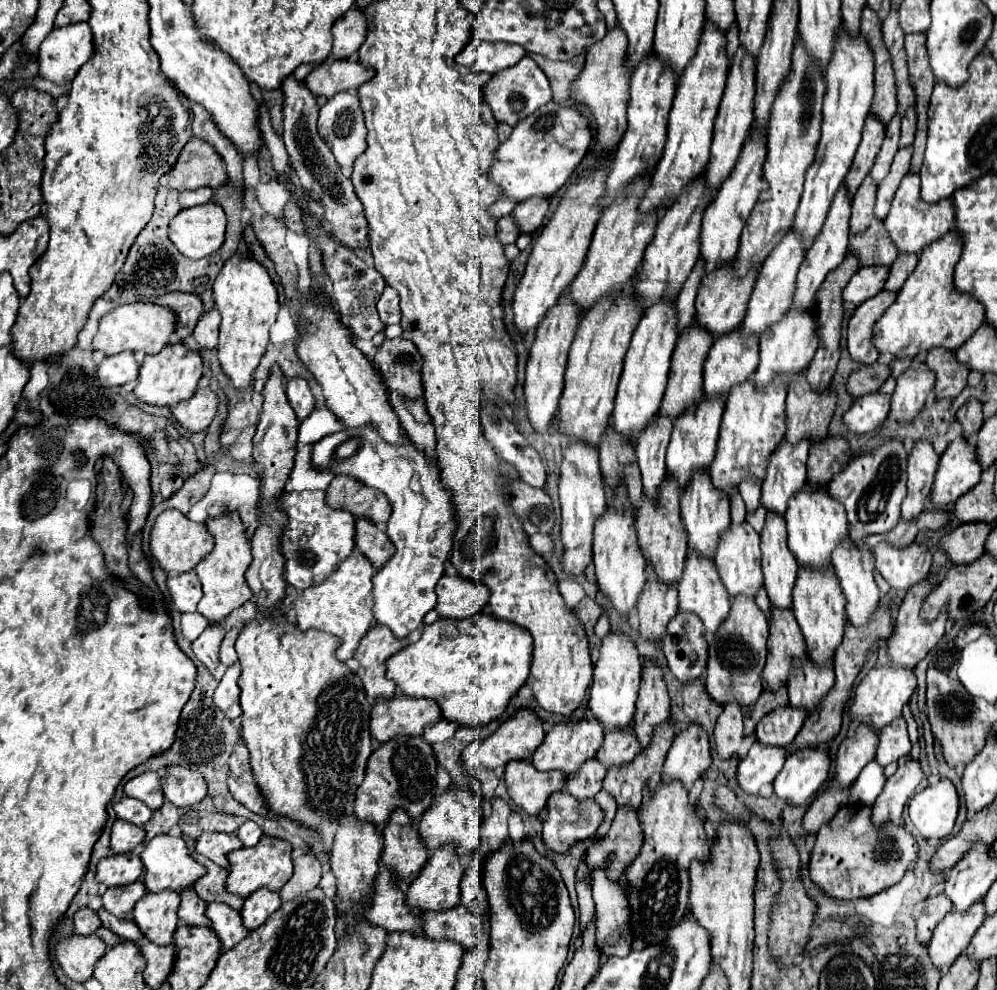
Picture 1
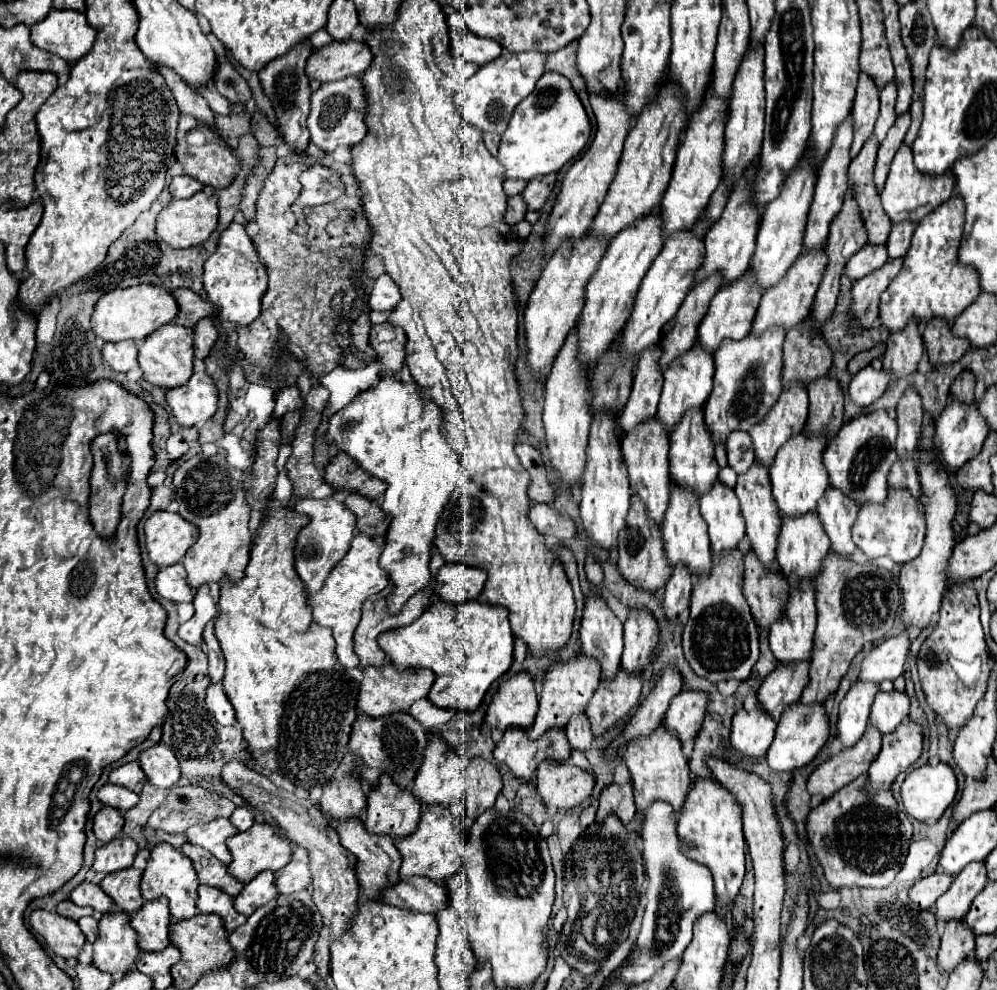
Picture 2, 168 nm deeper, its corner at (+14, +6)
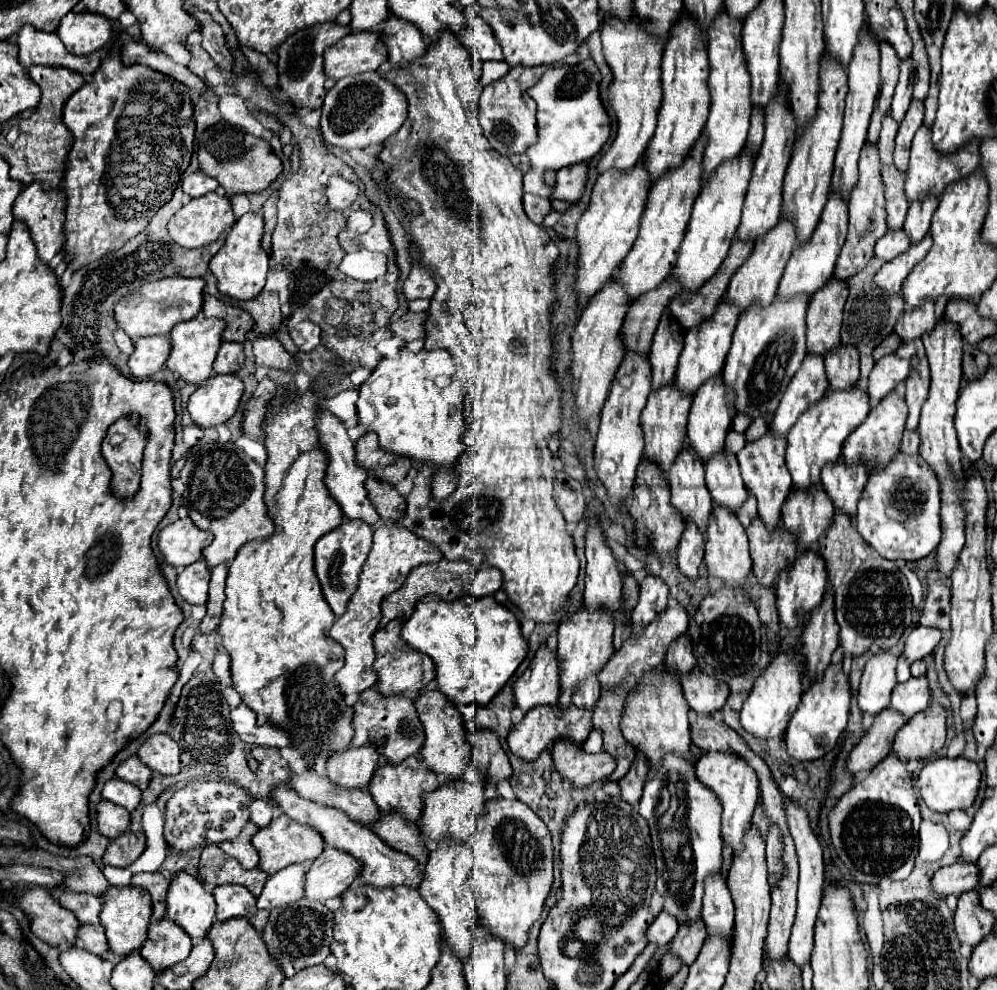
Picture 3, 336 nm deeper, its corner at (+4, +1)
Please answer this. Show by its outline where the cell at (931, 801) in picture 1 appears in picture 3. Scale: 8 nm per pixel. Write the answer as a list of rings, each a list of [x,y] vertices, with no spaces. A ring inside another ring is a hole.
[[[964,756],[960,758],[934,758],[930,760],[918,778],[920,784],[920,796],[924,798],[926,806],[936,812],[950,812],[950,810],[966,810],[974,804],[978,788],[980,788],[980,768],[974,760],[968,760]]]

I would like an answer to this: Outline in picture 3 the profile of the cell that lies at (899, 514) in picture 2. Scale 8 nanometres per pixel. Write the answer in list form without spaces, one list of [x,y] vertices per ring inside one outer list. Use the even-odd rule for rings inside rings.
[[[896,454],[884,470],[870,474],[856,512],[856,530],[884,558],[910,562],[926,558],[940,542],[940,484],[918,454]]]

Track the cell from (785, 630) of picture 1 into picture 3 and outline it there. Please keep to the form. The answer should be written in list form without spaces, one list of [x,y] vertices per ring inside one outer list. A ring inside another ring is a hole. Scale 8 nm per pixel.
[[[756,516],[748,526],[748,540],[750,540],[750,556],[752,556],[752,570],[756,578],[772,586],[778,580],[778,574],[796,558],[796,542],[792,542],[792,534],[784,534],[784,528],[778,526],[768,534],[760,516]]]

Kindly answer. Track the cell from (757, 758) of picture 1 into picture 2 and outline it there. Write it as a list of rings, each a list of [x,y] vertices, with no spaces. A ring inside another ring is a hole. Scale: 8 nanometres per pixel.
[[[754,707],[752,711],[742,709],[732,719],[730,743],[744,757],[764,757],[768,747],[772,745],[774,731],[776,723],[758,707]]]

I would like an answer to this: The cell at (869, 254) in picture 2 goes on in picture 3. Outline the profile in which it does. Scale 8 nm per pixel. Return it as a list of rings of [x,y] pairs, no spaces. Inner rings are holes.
[[[888,230],[884,238],[880,238],[876,242],[876,256],[882,258],[884,262],[890,262],[894,260],[898,254],[902,254],[904,250],[910,248],[910,242],[908,242],[908,236],[902,232],[902,230]]]

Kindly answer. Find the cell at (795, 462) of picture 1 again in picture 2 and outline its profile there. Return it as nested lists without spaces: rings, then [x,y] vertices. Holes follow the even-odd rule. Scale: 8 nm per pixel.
[[[790,385],[790,389],[780,393],[776,405],[764,421],[750,429],[754,443],[756,463],[770,467],[778,449],[794,435],[802,433],[808,417],[808,393],[800,385]]]

